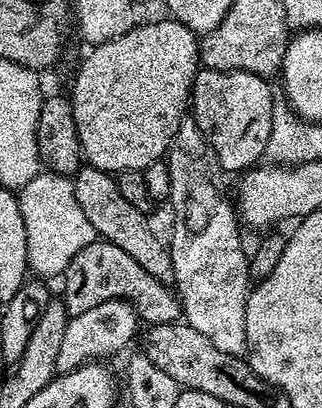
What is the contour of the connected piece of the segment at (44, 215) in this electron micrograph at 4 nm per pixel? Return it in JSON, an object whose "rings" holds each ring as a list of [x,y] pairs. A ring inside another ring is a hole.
{"rings":[[[42,170],[32,182],[17,189],[16,195],[24,218],[24,234],[28,238],[29,271],[38,278],[61,277],[72,258],[96,239],[92,222],[88,222],[84,210],[80,210],[80,202],[76,202],[73,179]]]}

